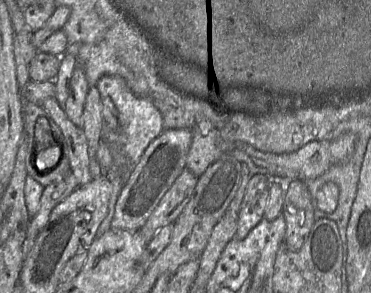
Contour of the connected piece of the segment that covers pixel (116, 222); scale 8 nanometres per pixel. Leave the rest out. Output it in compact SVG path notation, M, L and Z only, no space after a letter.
M164 129L144 150L121 189L115 205L111 229L138 231L153 213L161 198L186 166L192 143L191 129Z

